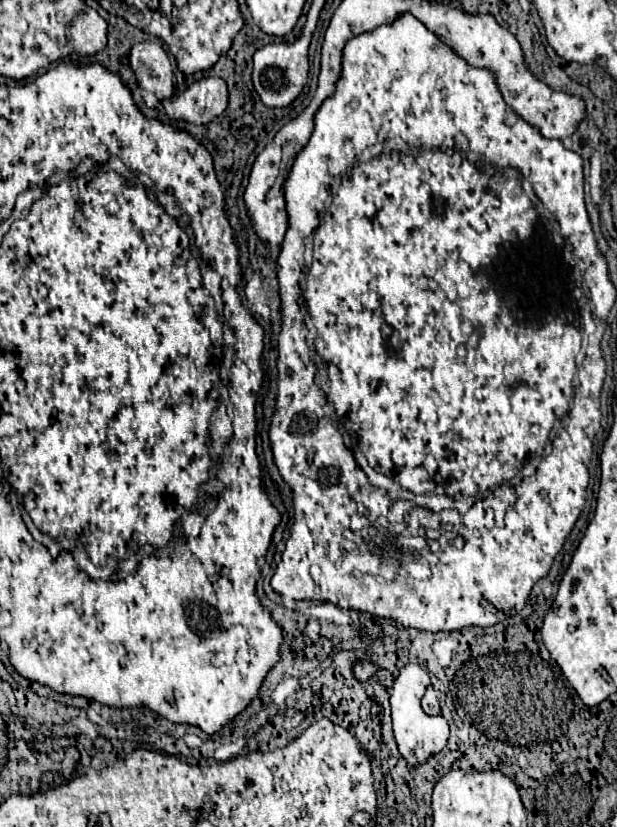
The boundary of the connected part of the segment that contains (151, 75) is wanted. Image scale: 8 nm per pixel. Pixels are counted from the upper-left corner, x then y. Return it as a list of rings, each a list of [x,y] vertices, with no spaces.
[[[135,43],[129,51],[129,65],[137,77],[137,85],[155,93],[161,101],[173,95],[173,71],[165,49],[159,43]]]

